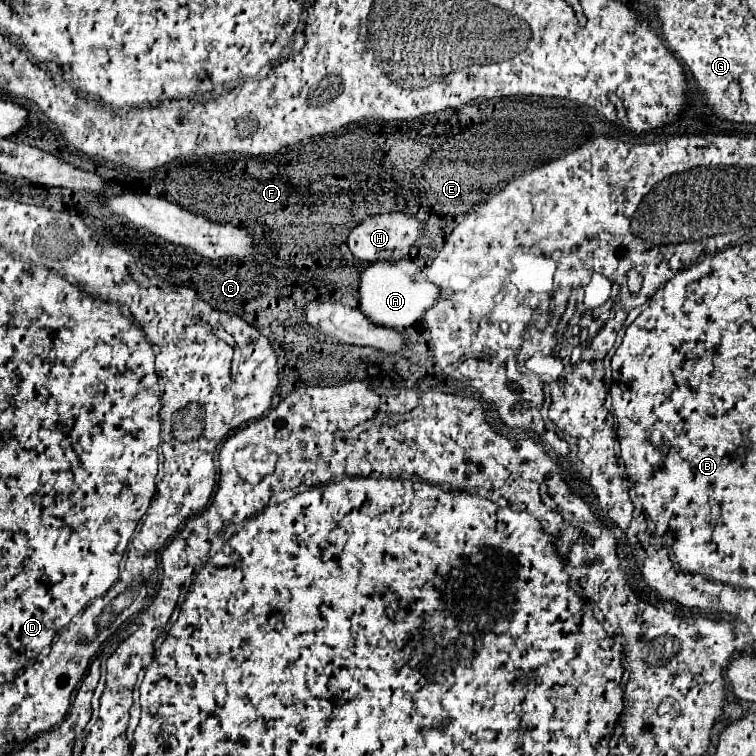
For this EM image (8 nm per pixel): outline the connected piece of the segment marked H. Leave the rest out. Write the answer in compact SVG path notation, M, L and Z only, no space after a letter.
M388 212L388 214L370 214L366 220L362 220L348 236L348 248L350 252L368 262L376 260L396 260L410 252L414 242L424 236L424 224L410 212Z

